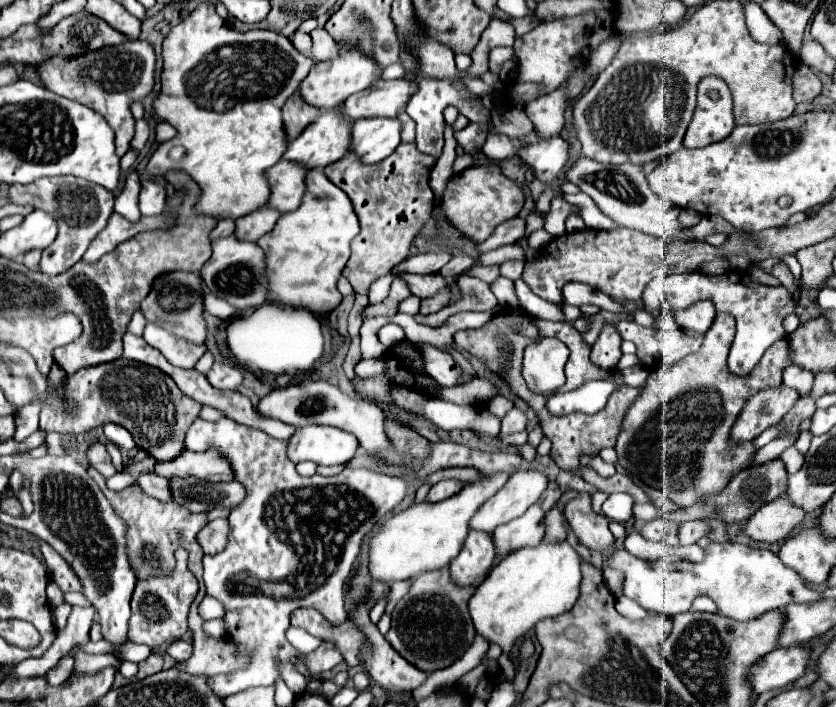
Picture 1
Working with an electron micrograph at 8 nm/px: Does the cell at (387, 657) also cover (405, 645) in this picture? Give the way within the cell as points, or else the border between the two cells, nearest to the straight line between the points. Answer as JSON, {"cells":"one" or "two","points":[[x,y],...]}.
{"cells":"two","points":[[384,636],[385,640],[407,662],[429,674]]}

